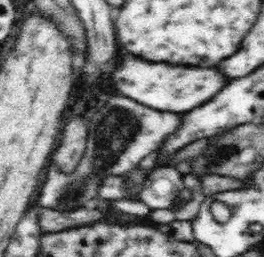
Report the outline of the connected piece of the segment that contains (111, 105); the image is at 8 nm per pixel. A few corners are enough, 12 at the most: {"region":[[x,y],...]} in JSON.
{"region":[[113,96],[89,120],[75,170],[51,163],[37,200],[45,233],[103,221],[84,207],[107,175],[137,168],[179,111]]}

